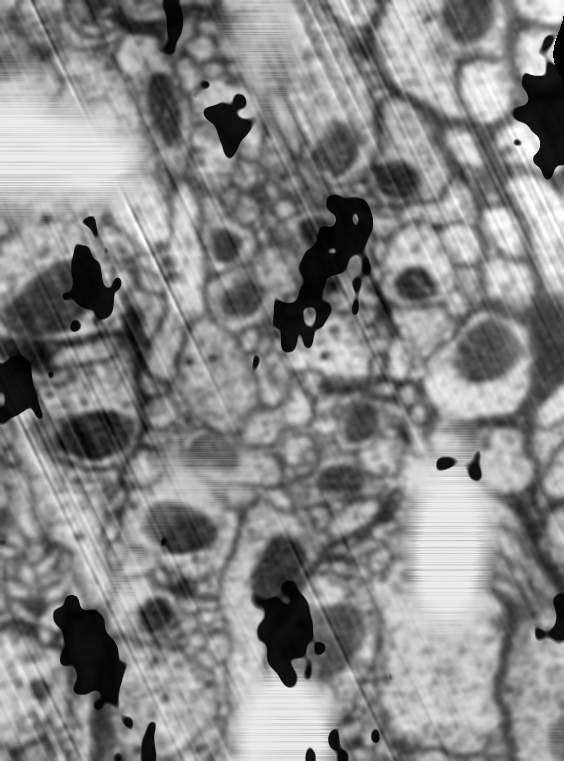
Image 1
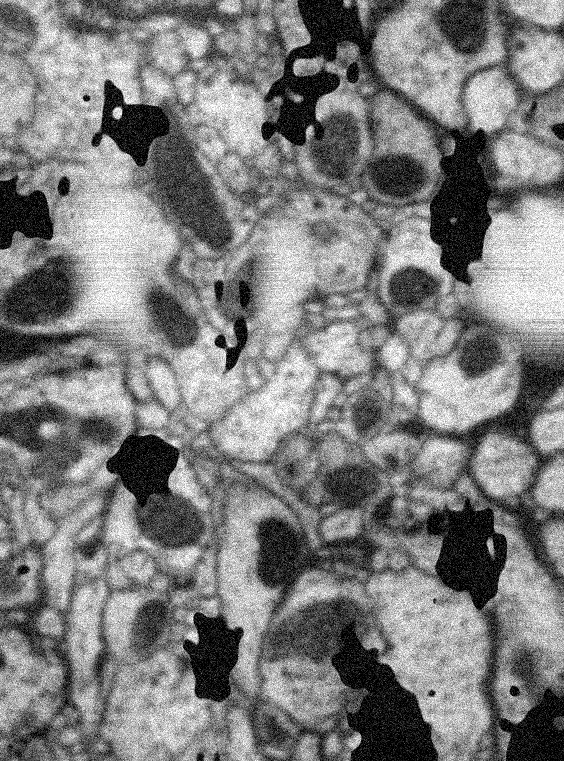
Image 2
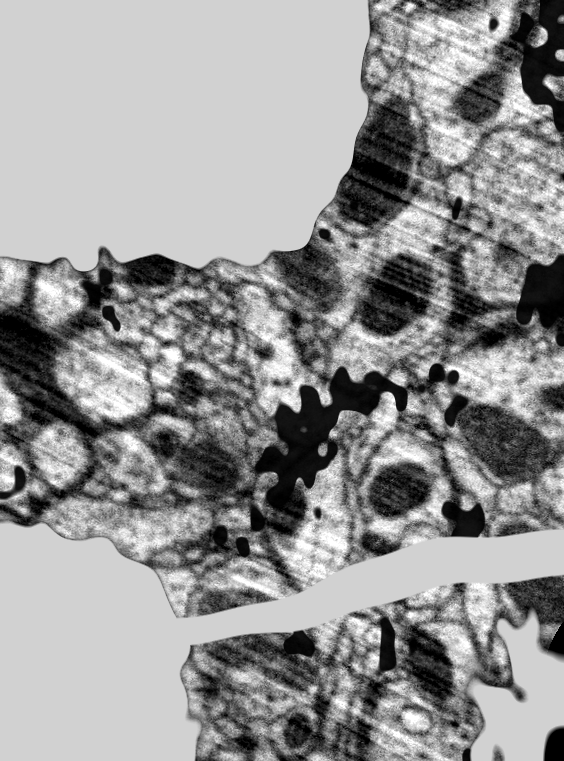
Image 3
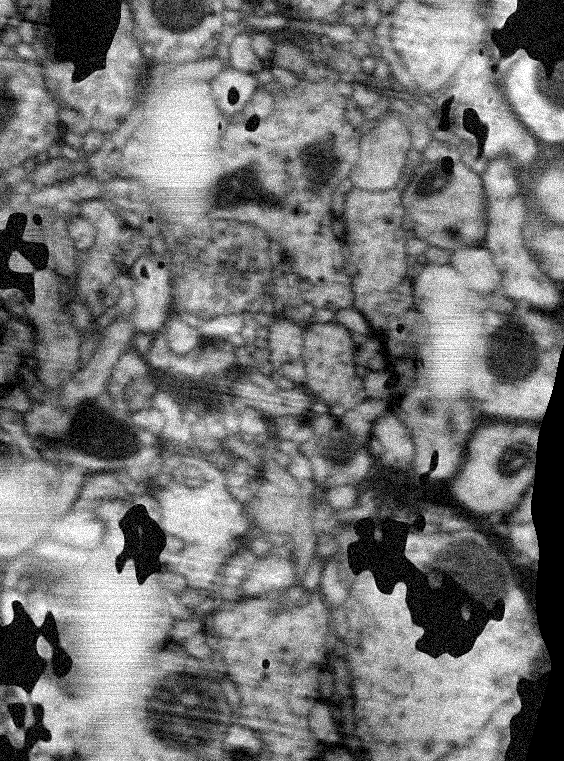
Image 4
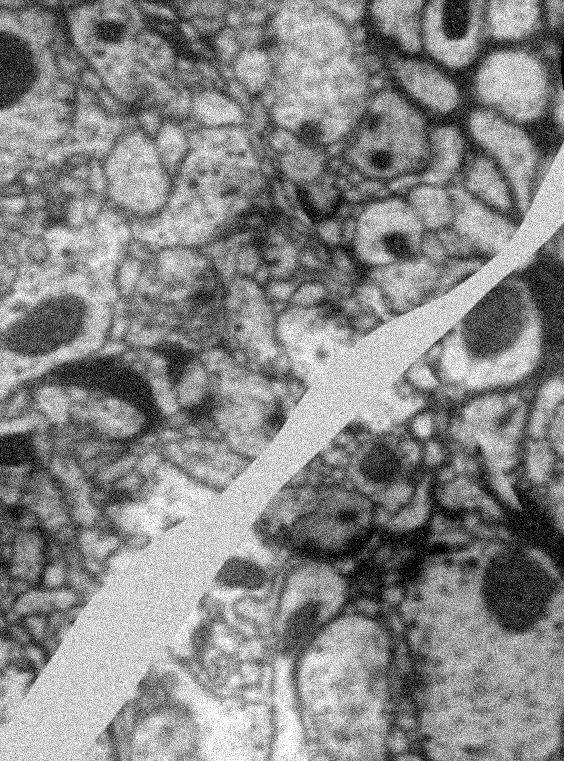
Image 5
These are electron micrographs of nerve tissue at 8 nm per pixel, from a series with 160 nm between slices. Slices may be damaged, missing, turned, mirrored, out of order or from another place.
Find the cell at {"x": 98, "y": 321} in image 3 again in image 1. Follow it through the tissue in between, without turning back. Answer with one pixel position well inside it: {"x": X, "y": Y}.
{"x": 428, "y": 327}

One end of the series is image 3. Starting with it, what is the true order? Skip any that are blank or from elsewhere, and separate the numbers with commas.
3, 2, 1, 5, 4

